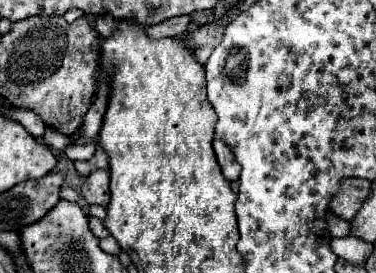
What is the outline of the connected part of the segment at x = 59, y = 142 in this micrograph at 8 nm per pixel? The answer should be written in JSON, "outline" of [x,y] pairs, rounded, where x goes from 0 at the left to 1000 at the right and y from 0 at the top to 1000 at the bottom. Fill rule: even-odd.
{"outline":[[[122,469],[122,484],[117,484],[117,513],[122,513],[122,527],[138,535],[138,542],[176,542],[176,535],[191,520],[191,505],[197,505],[197,498],[165,491],[160,476],[149,484],[144,469]]]}

